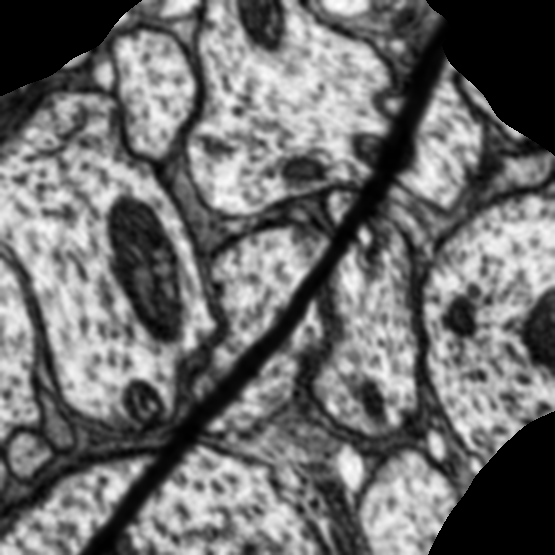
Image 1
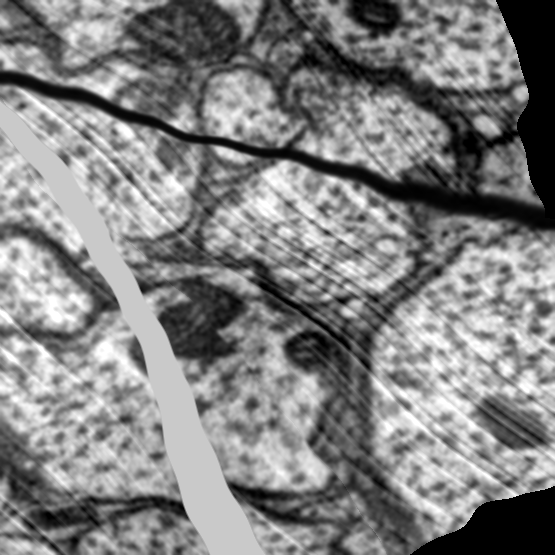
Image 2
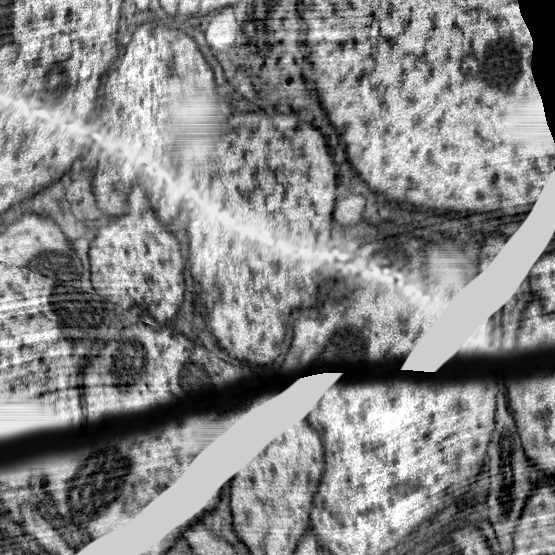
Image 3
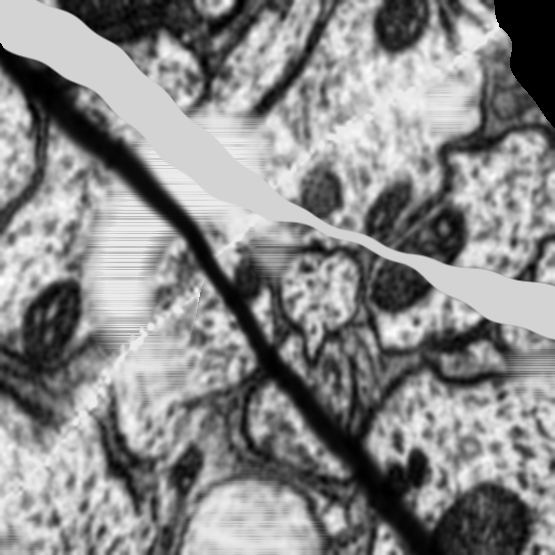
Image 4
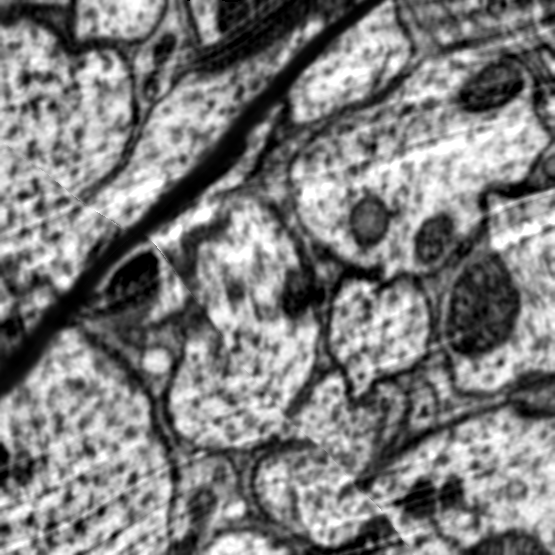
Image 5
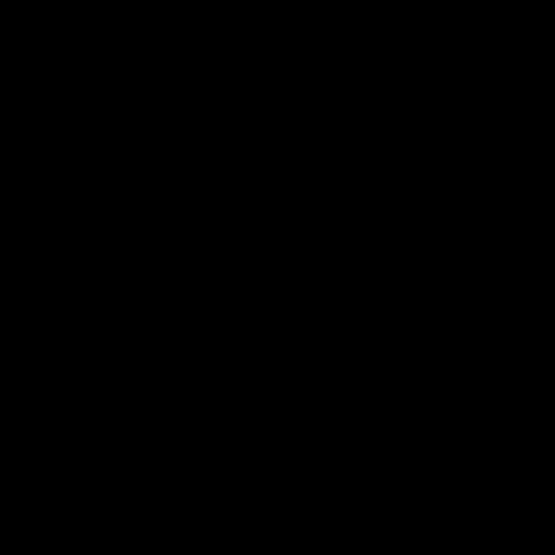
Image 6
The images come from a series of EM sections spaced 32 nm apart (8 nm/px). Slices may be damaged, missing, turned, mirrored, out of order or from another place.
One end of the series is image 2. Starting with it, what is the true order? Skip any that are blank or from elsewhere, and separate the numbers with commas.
2, 1, 3, 5, 4

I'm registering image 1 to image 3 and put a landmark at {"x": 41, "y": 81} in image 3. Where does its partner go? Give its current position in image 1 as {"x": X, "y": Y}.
{"x": 476, "y": 316}

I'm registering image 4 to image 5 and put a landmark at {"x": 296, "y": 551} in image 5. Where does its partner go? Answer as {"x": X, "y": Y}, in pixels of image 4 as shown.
{"x": 309, "y": 493}

